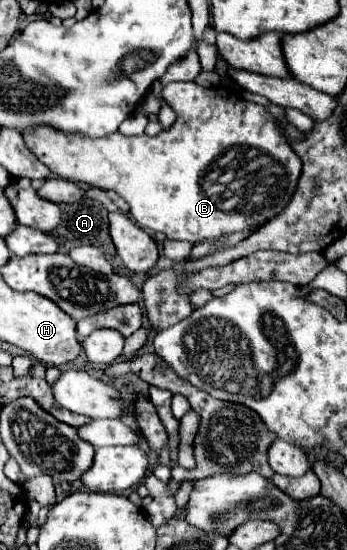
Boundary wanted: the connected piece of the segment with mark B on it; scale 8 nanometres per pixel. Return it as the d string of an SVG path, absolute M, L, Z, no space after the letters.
M177 81L177 83L167 83L163 87L163 97L167 99L167 103L173 105L173 111L177 115L175 123L161 131L159 135L155 137L149 137L149 135L137 135L137 137L125 137L121 135L119 131L103 137L103 139L89 139L89 137L83 137L83 135L69 135L69 133L61 133L53 127L37 127L37 129L31 129L27 131L23 137L25 137L25 143L27 147L39 157L39 161L43 161L57 177L61 179L75 179L75 181L81 181L81 183L87 183L87 185L93 185L93 187L101 187L105 191L113 189L117 195L121 195L129 207L131 207L131 215L133 219L137 221L139 227L143 229L151 229L151 231L161 231L167 235L167 239L177 239L177 241L189 241L189 243L201 243L201 241L213 241L213 239L219 239L219 237L227 237L231 233L239 233L239 231L247 231L247 229L259 229L261 225L265 225L267 221L279 217L279 213L285 209L285 181L297 181L299 179L299 173L301 173L301 161L297 157L297 153L291 149L291 145L287 143L287 139L281 135L281 131L277 129L277 123L275 119L265 111L265 107L257 105L257 103L249 103L245 99L241 99L239 95L231 93L229 89L219 89L219 87L201 87L193 81Z

